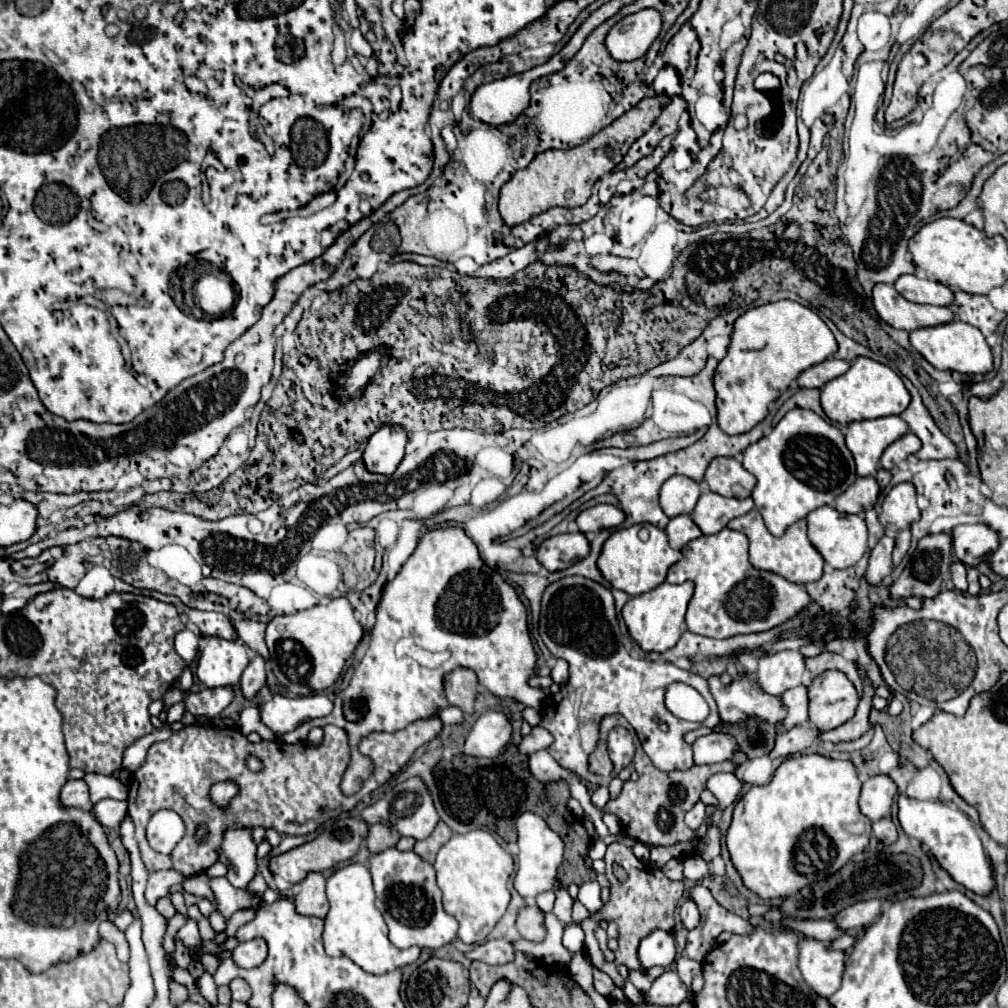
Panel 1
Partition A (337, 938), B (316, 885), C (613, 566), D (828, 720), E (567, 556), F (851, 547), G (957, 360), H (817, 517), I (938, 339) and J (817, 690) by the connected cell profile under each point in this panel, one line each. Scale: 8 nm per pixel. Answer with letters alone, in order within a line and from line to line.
A
B
C
D J
E
F H
G I

